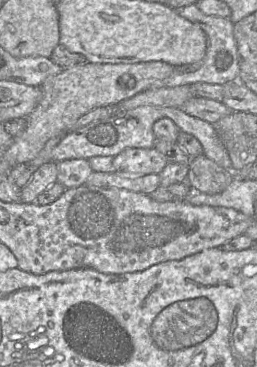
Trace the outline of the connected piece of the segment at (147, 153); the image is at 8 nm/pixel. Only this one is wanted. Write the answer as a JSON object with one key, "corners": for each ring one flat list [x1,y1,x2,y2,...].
{"corners":[[154,147,128,148,113,159,114,172,131,175,159,174,167,164,166,158]]}

